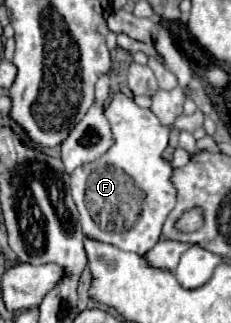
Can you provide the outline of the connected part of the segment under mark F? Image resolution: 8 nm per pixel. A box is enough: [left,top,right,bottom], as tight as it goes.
[70,92,176,254]

